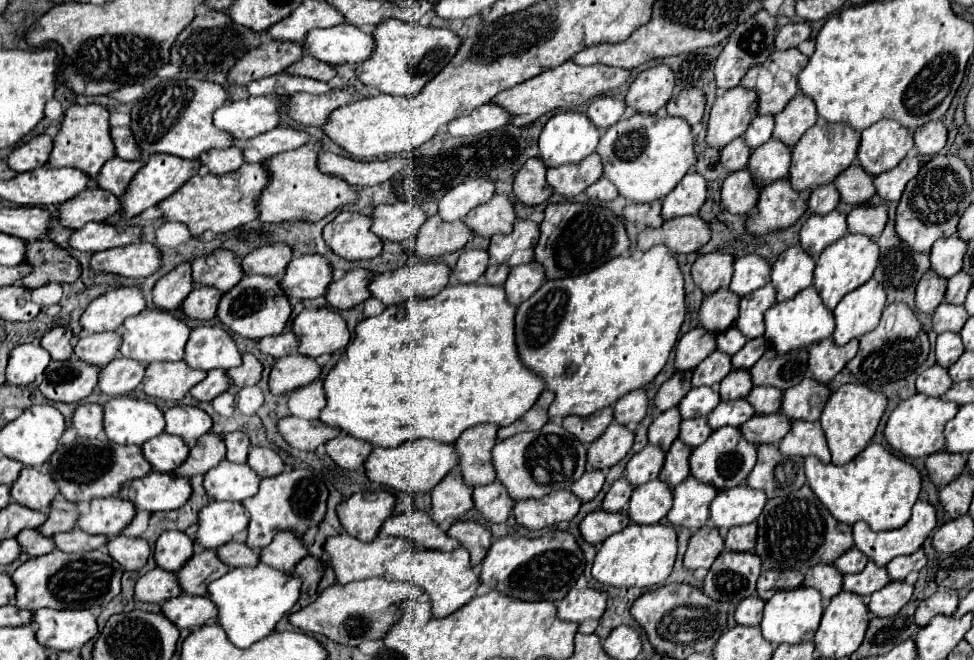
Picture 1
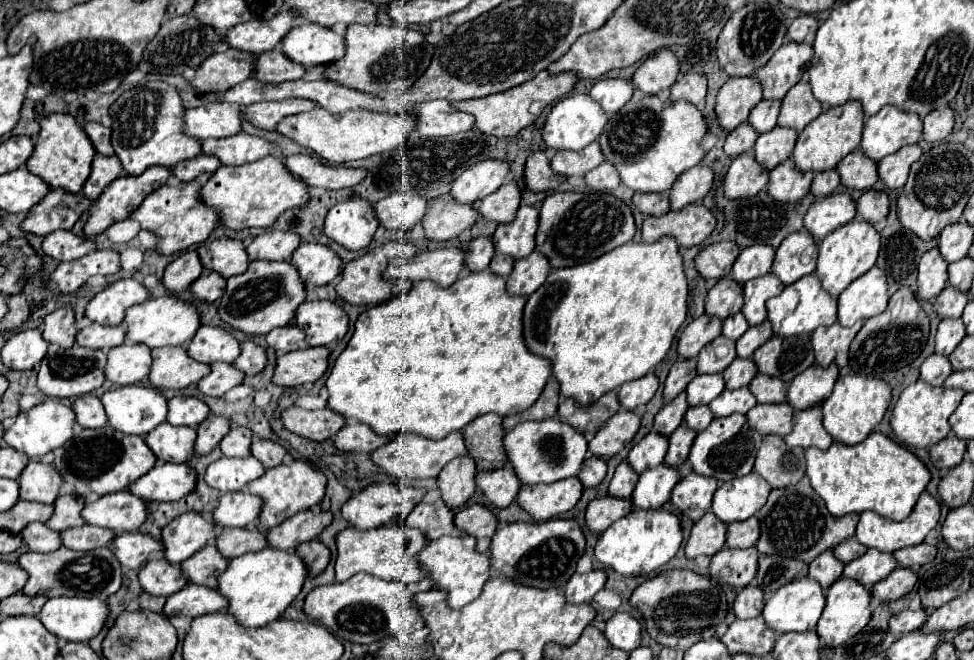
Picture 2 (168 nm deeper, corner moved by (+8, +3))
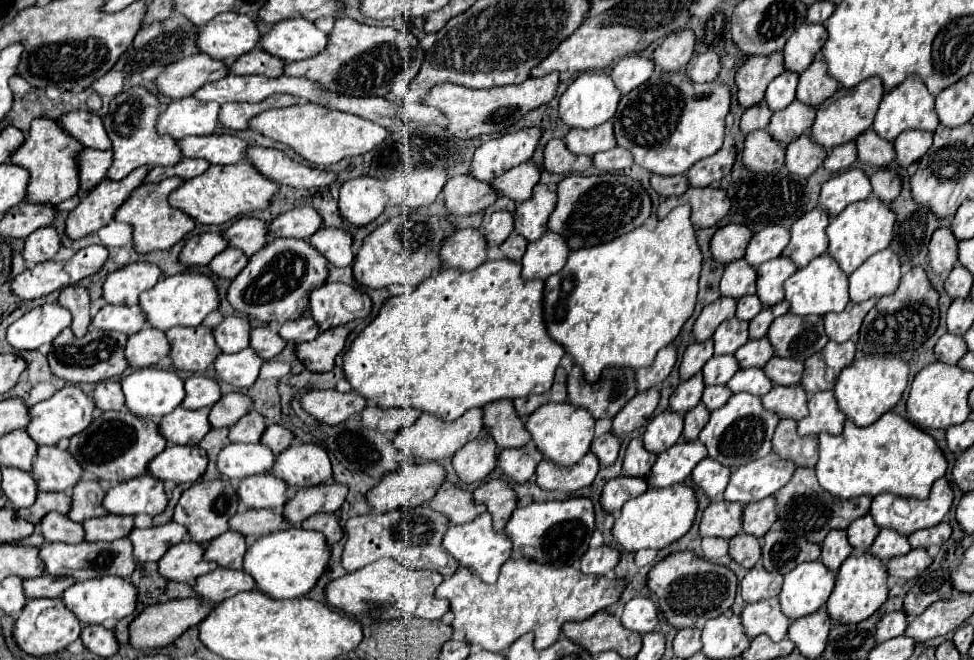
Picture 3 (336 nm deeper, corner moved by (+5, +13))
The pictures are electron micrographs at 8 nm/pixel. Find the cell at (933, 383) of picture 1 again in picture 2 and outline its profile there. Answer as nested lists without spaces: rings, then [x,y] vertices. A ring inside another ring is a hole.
[[[938,353],[930,355],[920,367],[920,379],[934,387],[942,385],[950,373],[952,373],[950,359],[946,355],[938,355]]]

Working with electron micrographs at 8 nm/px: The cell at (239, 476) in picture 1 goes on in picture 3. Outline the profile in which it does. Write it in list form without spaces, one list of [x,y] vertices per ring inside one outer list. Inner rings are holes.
[[[229,443],[217,455],[217,469],[229,479],[245,479],[257,473],[267,473],[273,461],[275,455],[263,443]]]

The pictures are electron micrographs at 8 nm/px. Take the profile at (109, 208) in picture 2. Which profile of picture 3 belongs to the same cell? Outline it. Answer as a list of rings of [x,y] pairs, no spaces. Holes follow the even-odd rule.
[[[139,167],[121,181],[103,179],[67,217],[65,233],[71,239],[81,239],[99,231],[113,221],[115,211],[129,199],[129,195],[143,183],[149,167]]]

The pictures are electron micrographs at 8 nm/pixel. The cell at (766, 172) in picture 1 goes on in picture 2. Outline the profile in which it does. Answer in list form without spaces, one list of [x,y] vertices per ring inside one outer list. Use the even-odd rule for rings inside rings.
[[[774,127],[768,133],[762,133],[754,145],[756,159],[770,171],[778,163],[786,161],[792,155],[792,149],[796,145],[798,131],[790,127]]]

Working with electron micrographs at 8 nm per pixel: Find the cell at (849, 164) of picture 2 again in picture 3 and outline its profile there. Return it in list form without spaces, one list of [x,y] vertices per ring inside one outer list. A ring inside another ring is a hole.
[[[867,129],[863,135],[859,135],[855,145],[857,145],[857,159],[865,165],[889,167],[891,161],[895,159],[893,143],[879,139],[879,135],[875,135],[873,129]]]

